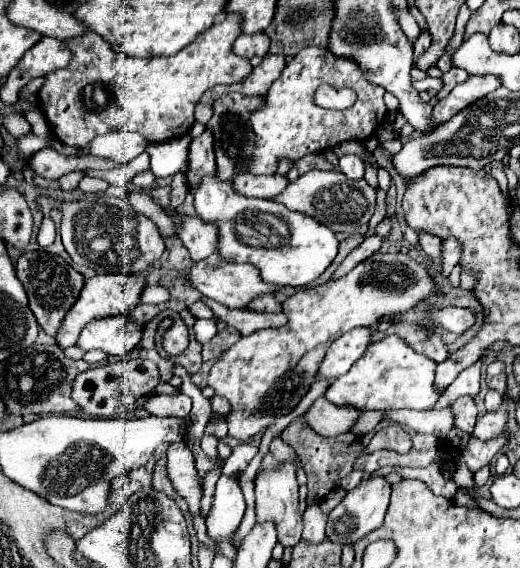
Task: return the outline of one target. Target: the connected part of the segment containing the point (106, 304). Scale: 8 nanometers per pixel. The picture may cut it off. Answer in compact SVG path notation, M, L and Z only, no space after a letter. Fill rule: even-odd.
M104 273L104 275L94 275L92 279L86 279L80 297L76 299L76 303L70 307L70 311L66 313L58 333L56 333L56 343L66 349L70 345L74 345L78 341L80 331L84 329L84 325L92 319L102 319L102 317L110 317L110 315L122 315L122 313L130 313L136 305L138 305L138 295L142 293L144 287L144 279L138 275L122 275L122 273Z

